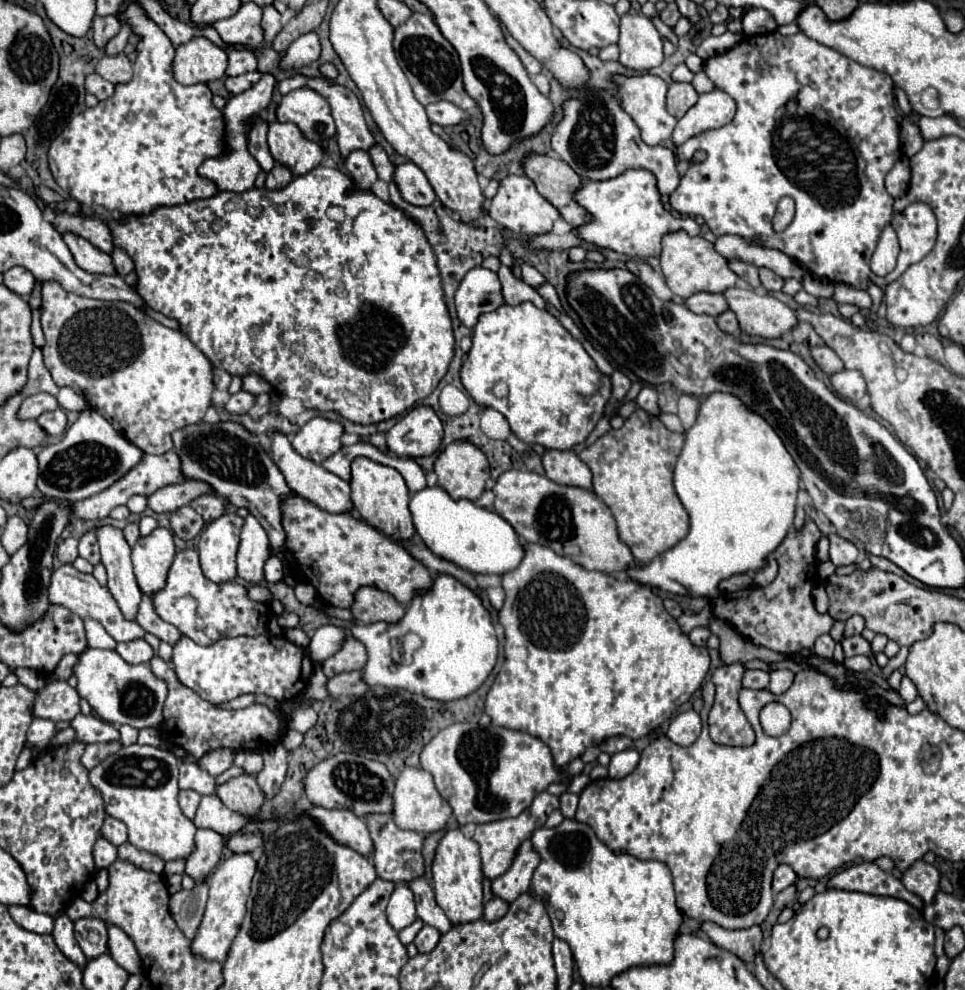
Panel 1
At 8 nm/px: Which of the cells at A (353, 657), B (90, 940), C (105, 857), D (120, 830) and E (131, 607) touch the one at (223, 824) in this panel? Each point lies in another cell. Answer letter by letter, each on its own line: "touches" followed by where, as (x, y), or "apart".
A: apart
B: apart
C: apart
D: apart
E: apart

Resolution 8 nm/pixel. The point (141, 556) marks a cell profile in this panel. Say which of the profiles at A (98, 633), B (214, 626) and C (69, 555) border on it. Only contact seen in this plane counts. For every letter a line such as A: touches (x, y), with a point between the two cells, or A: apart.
A: apart
B: touches (166, 576)
C: apart

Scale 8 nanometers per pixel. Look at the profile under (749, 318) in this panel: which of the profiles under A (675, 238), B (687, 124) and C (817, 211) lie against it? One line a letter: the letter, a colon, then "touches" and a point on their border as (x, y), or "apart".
A: touches (730, 287)
B: apart
C: apart

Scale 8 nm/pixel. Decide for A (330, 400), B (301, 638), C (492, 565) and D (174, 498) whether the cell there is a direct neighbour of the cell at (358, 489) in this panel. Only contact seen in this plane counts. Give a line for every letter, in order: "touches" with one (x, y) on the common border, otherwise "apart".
A: apart
B: apart
C: touches (411, 514)
D: apart

